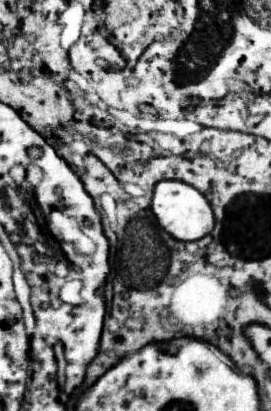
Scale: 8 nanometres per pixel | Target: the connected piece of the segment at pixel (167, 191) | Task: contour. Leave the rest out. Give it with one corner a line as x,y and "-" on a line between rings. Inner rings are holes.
161,180
155,186
153,200
151,200
151,212
155,214
159,226
165,232
169,232
175,240
181,240
181,242
199,240
199,238
207,236
215,226
213,210
209,206
209,202
205,200
205,196
197,188
193,188
185,182
179,182
179,180

